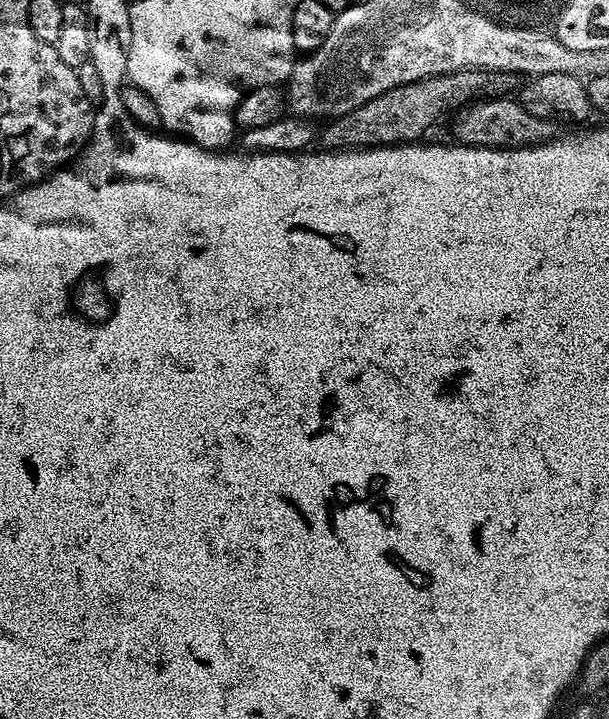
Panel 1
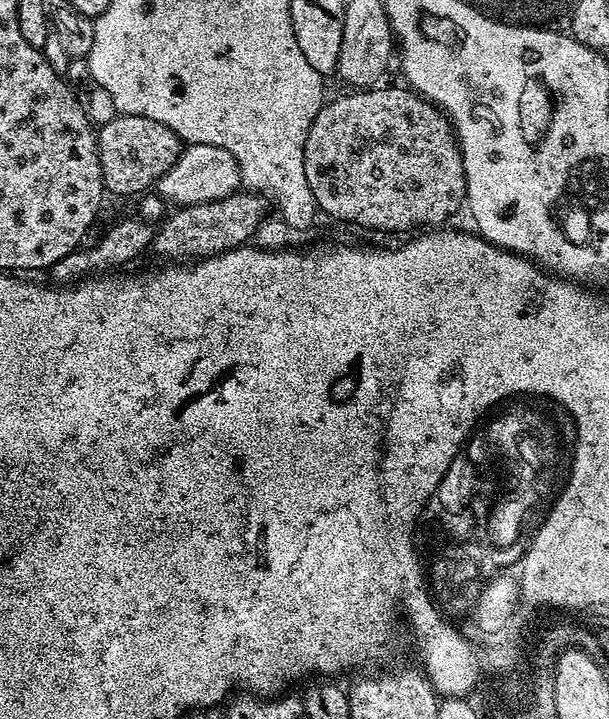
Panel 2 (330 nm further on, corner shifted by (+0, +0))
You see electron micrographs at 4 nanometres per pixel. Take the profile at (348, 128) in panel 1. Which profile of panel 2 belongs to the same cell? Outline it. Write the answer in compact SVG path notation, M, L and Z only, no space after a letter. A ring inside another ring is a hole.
M241 190L214 202L177 207L156 228L154 252L165 256L168 262L195 262L247 245L269 215L268 208L270 212L269 201L251 190Z

